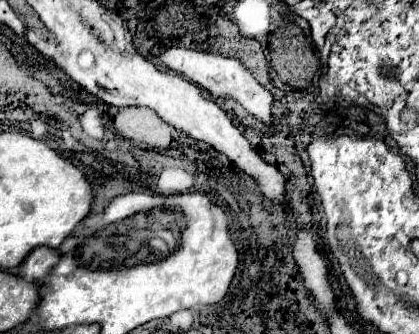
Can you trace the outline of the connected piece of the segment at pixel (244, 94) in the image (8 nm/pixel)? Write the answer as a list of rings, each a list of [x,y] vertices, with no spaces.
[[[165,46],[165,49],[159,52],[157,57],[166,68],[170,68],[174,72],[180,72],[184,78],[192,80],[194,84],[200,84],[202,88],[210,90],[214,96],[236,98],[246,111],[259,119],[264,125],[272,125],[273,97],[268,90],[257,82],[252,73],[240,64],[240,60],[178,46]]]

